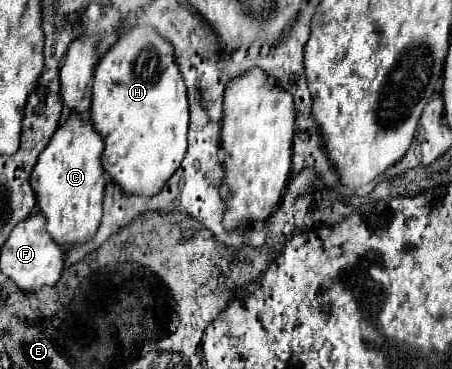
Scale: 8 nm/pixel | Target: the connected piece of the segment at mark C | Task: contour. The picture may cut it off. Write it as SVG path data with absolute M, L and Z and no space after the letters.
M70 115L60 129L52 135L48 147L42 151L30 185L34 189L40 213L46 217L48 233L58 245L82 245L94 237L102 219L104 199L104 167L102 167L104 141L100 133L80 115Z

